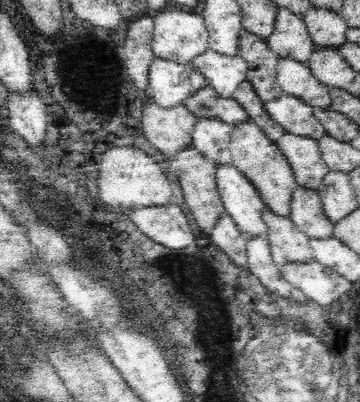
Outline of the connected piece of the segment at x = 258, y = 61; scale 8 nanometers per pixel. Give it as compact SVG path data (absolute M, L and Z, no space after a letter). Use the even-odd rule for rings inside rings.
M242 28L238 55L247 62L248 83L254 88L262 102L276 100L278 96L285 94L277 84L276 57L266 41L260 40L256 34Z

